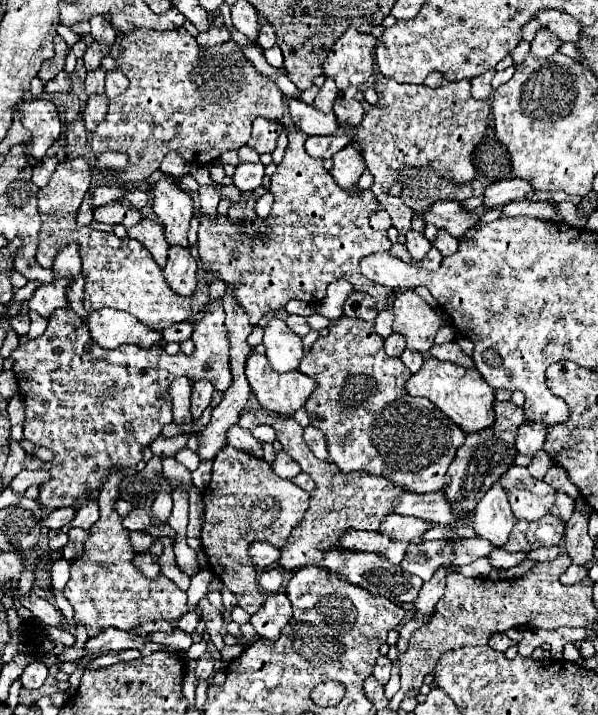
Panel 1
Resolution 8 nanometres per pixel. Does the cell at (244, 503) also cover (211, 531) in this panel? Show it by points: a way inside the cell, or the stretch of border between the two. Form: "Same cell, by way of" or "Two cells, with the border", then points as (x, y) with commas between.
Same cell, by way of (246, 511)

